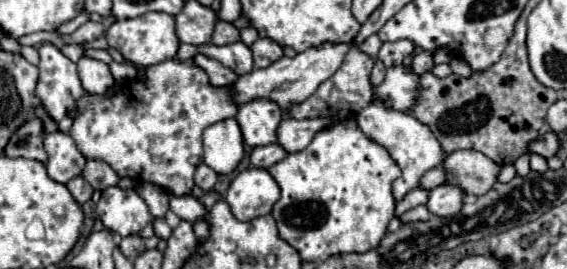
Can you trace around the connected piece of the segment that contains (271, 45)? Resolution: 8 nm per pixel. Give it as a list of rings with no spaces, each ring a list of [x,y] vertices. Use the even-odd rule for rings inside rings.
[[[259,38],[257,42],[251,44],[253,50],[253,66],[255,68],[267,68],[269,64],[273,64],[275,60],[279,60],[283,56],[283,48],[273,42],[271,38]]]

